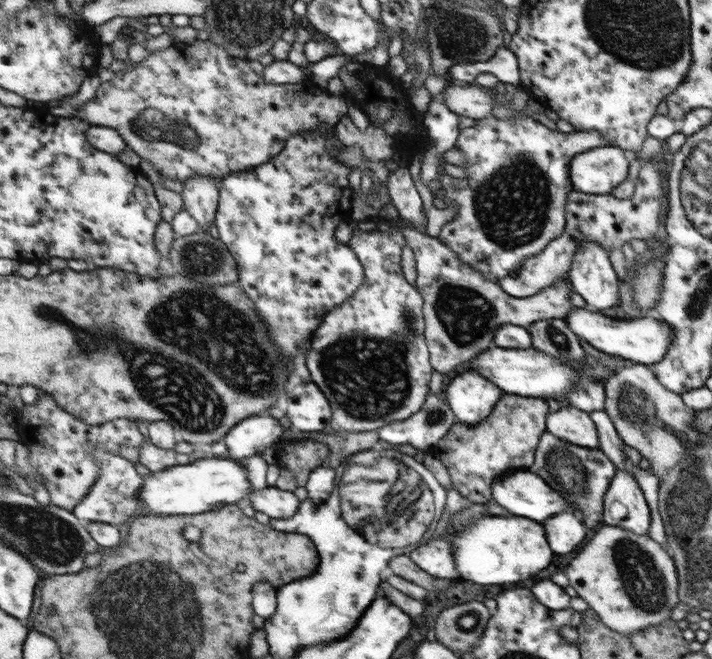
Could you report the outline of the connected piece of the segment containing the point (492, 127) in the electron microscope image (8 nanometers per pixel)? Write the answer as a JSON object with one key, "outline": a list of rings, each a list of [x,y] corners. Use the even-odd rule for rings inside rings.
{"outline":[[[492,116],[478,120],[475,126],[460,131],[455,145],[455,148],[461,149],[466,155],[467,160],[462,168],[466,173],[468,186],[456,188],[455,178],[446,174],[443,168],[439,170],[439,180],[442,189],[446,189],[446,198],[436,202],[440,206],[455,206],[458,213],[442,226],[436,238],[454,249],[458,258],[481,271],[487,279],[498,282],[508,276],[508,273],[520,268],[522,261],[530,255],[542,252],[550,241],[565,232],[566,204],[569,204],[568,196],[574,188],[569,178],[569,165],[580,153],[608,146],[616,147],[616,144],[596,130],[566,134],[552,130],[530,116],[512,116],[506,120]]]}

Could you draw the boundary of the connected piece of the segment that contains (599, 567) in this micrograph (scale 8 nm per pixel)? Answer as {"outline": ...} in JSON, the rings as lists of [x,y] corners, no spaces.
{"outline":[[[605,525],[591,534],[592,540],[587,539],[586,546],[563,570],[577,596],[598,613],[606,627],[622,635],[664,624],[680,597],[675,563],[662,544],[616,526]]]}

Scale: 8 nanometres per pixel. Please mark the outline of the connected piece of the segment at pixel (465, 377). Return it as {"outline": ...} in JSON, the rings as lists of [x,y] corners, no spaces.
{"outline":[[[466,370],[454,376],[443,395],[456,416],[456,423],[474,426],[493,412],[503,393],[478,372]]]}

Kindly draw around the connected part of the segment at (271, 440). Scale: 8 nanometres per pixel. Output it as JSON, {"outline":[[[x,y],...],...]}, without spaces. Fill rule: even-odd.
{"outline":[[[274,416],[246,418],[228,433],[229,456],[241,460],[262,455],[272,444],[281,443],[283,429]]]}

